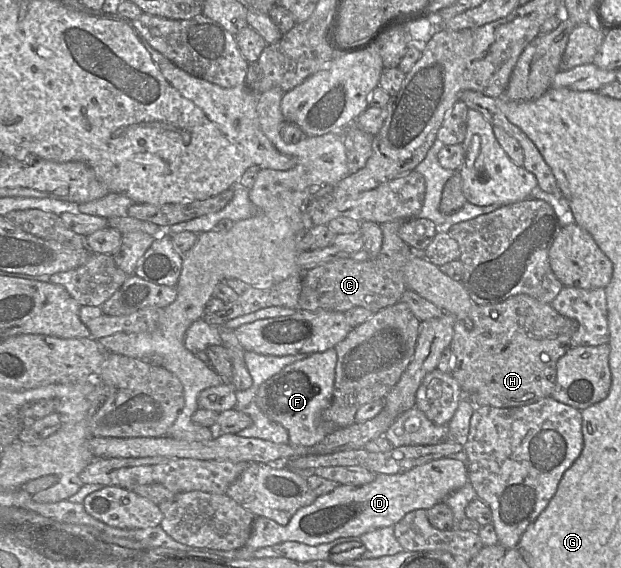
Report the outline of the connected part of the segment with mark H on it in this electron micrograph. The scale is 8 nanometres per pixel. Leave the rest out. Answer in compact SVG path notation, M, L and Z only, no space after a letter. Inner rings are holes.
M519 294L496 304L474 305L464 315L456 317L450 343L453 352L452 376L459 383L463 395L475 406L519 407L531 404L551 393L556 384L556 365L569 348L577 322L559 314L551 304Z

